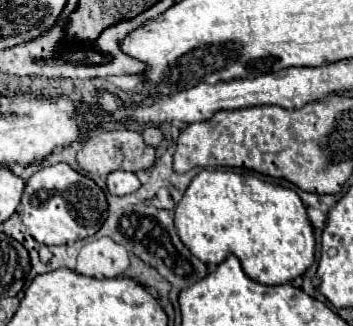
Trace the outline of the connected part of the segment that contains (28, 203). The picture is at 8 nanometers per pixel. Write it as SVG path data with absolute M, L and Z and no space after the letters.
M59 163L39 169L25 185L21 205L17 209L27 233L43 245L65 245L95 235L107 215L107 201L103 191L89 177Z

